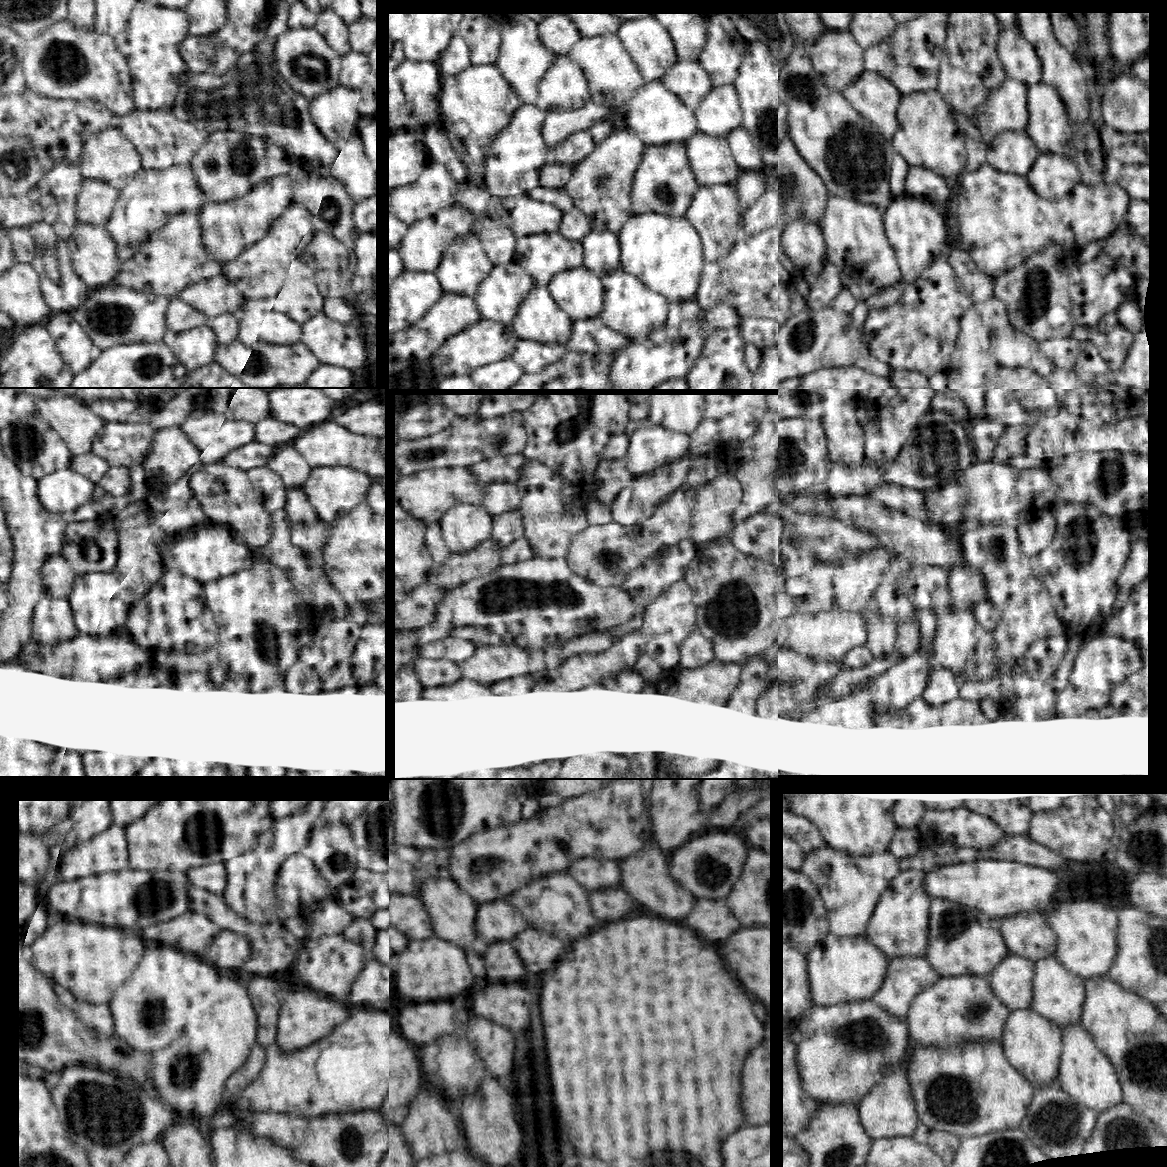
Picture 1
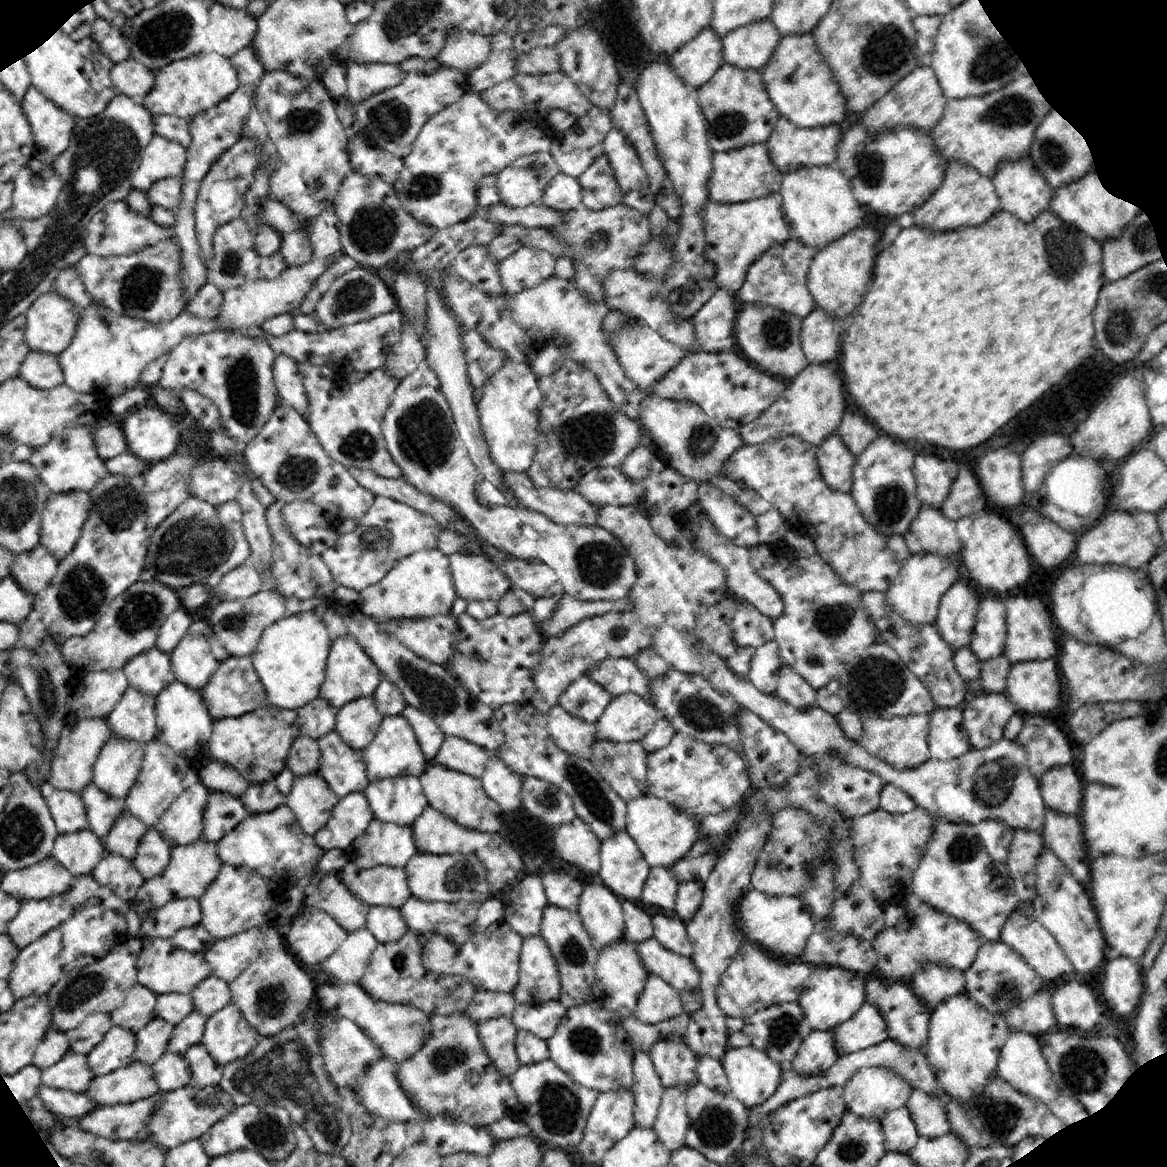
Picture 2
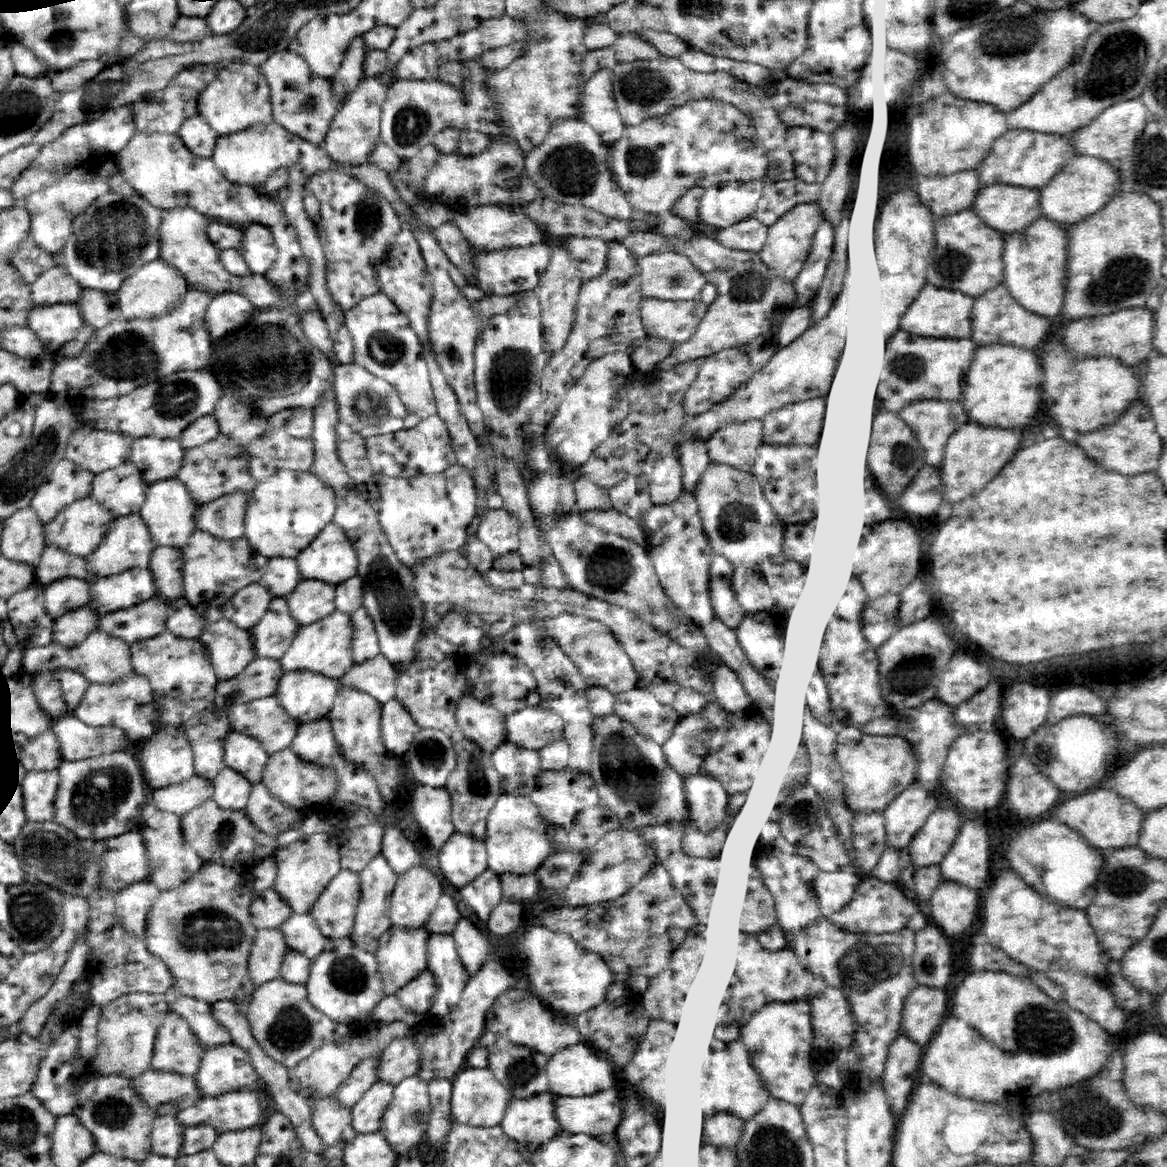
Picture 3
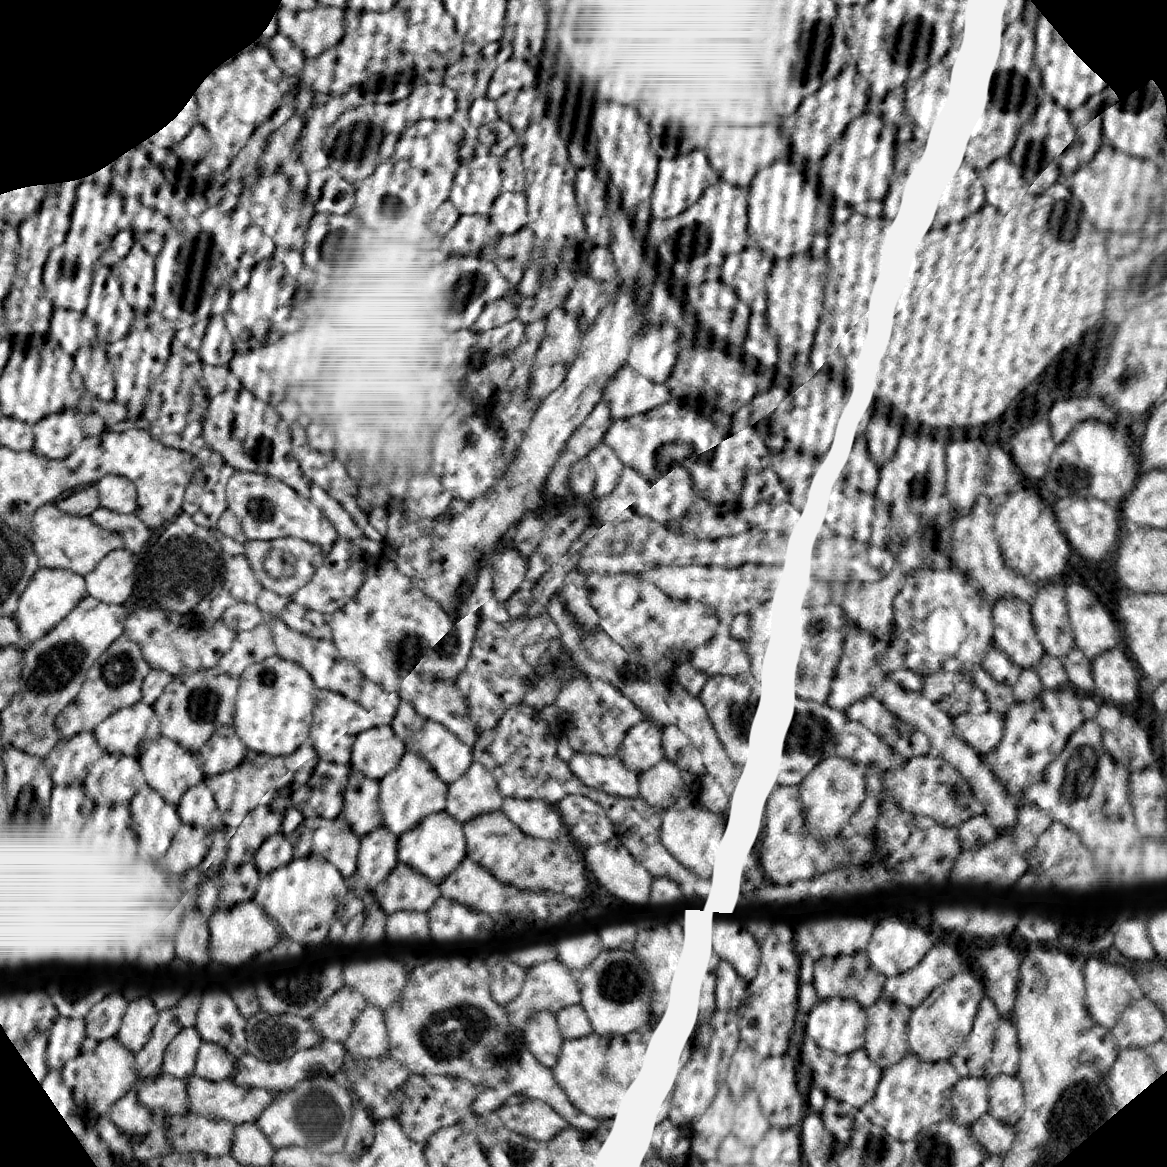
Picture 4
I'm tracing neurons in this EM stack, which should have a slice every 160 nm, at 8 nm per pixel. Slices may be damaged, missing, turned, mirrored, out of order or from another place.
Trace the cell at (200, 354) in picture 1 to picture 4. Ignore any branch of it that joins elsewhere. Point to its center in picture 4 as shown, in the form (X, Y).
(551, 987)

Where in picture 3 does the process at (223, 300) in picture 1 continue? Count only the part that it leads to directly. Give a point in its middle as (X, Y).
(268, 950)

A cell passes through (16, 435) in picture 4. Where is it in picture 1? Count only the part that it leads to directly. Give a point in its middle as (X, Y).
(1013, 152)

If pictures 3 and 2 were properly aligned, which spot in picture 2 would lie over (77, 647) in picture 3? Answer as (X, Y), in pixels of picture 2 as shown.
(180, 881)

